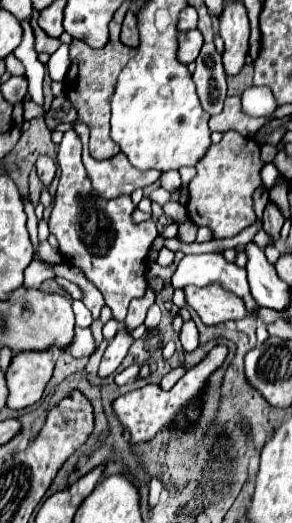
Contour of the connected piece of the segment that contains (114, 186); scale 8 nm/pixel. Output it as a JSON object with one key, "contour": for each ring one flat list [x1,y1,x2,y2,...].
{"contour":[[77,122,73,130,81,136,83,164,89,174,89,180,99,196,109,200,109,198,117,198,123,194,131,194,137,188,151,186,161,176,161,172,155,172,155,170,139,172,137,168,131,168,131,164,129,164,127,156,123,156,123,152,119,152,111,160,101,160,101,162,95,160,87,148,87,136,89,136,87,124]]}

